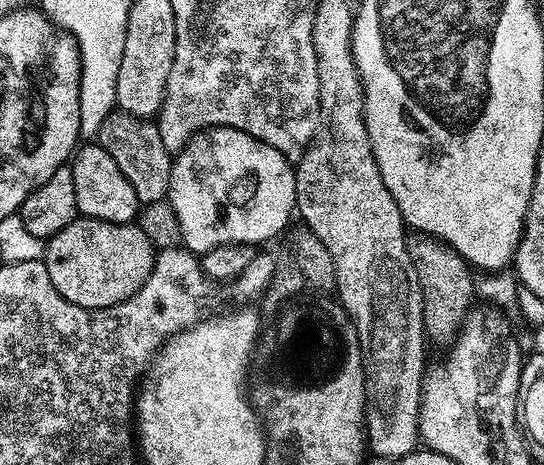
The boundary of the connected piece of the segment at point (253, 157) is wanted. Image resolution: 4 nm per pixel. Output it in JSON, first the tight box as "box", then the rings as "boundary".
{"box":[166,128,296,254],"boundary":[[[209,128],[193,136],[187,147],[175,155],[166,199],[178,214],[180,239],[190,252],[203,254],[227,244],[264,246],[296,212],[296,169],[289,157],[242,130]]]}

